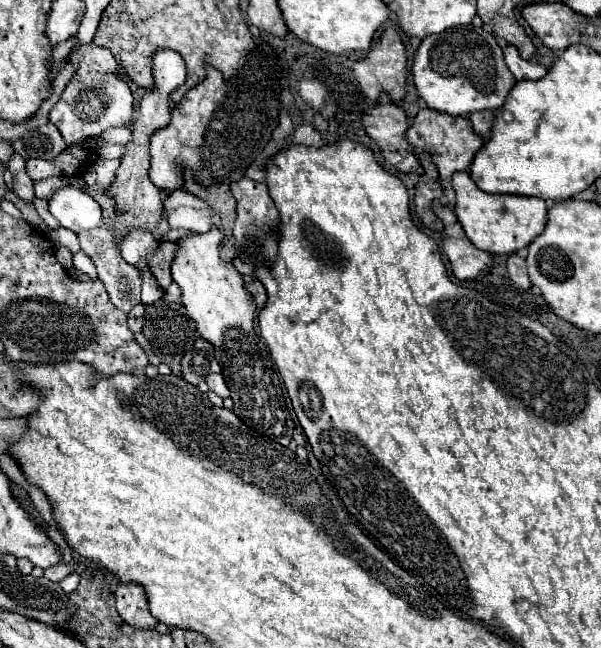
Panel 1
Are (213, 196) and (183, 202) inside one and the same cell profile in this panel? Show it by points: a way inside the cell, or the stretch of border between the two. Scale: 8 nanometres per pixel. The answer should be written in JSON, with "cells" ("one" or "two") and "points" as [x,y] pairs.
{"cells":"two","points":[[183,187],[191,195],[205,201],[214,211],[215,217]]}

